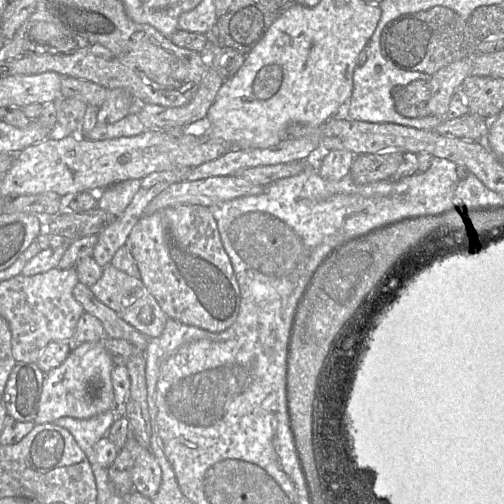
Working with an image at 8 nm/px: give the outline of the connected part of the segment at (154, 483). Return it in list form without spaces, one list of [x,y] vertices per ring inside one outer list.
[[[132,436],[127,439],[126,447],[133,459],[133,488],[143,496],[152,499],[161,485],[161,468],[151,451],[142,447]]]

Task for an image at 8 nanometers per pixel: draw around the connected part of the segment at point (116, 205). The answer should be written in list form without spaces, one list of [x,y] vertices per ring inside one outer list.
[[[130,180],[97,192],[97,207],[112,214],[116,218],[119,217],[131,203],[140,185],[141,180]]]

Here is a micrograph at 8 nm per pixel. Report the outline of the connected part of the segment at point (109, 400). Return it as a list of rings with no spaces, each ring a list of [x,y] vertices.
[[[102,340],[73,345],[65,361],[46,373],[34,423],[52,423],[63,417],[89,419],[113,409],[115,400],[111,372],[114,366]]]

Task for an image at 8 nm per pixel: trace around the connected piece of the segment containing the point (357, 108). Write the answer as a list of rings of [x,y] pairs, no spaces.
[[[368,47],[368,64],[357,66],[353,73],[353,92],[349,99],[348,118],[353,121],[364,121],[370,123],[394,123],[405,127],[412,127],[420,130],[434,130],[445,118],[426,116],[421,118],[407,118],[396,111],[395,102],[391,95],[391,89],[396,85],[406,86],[415,80],[430,80],[430,75],[419,71],[403,71],[392,64],[381,59],[381,68],[377,67],[377,80],[372,77],[371,52]]]

